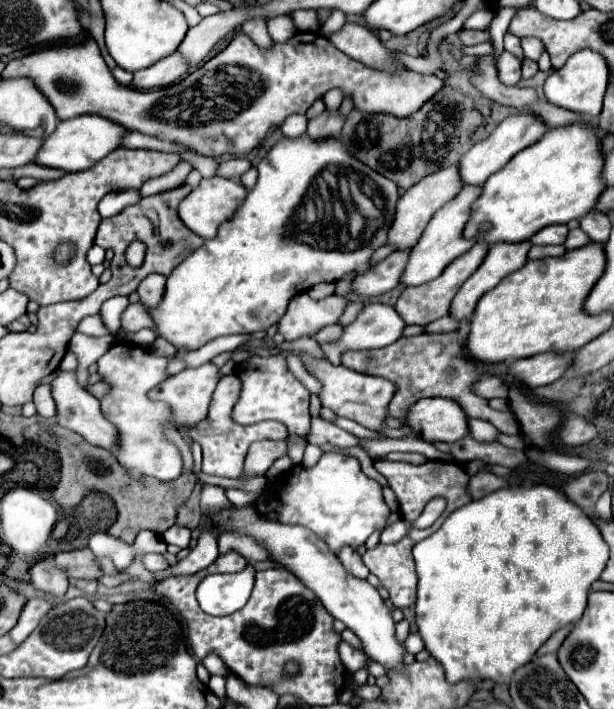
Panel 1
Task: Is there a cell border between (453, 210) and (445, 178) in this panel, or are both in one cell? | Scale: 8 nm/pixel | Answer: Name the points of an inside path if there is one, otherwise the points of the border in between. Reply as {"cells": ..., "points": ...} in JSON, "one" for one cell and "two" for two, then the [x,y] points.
{"cells":"two","points":[[410,250],[420,240],[424,229],[428,226],[434,213],[444,207],[448,201],[454,199],[463,189],[463,186]]}

